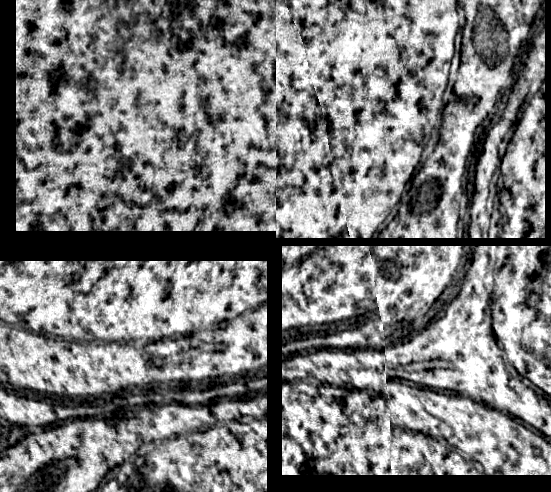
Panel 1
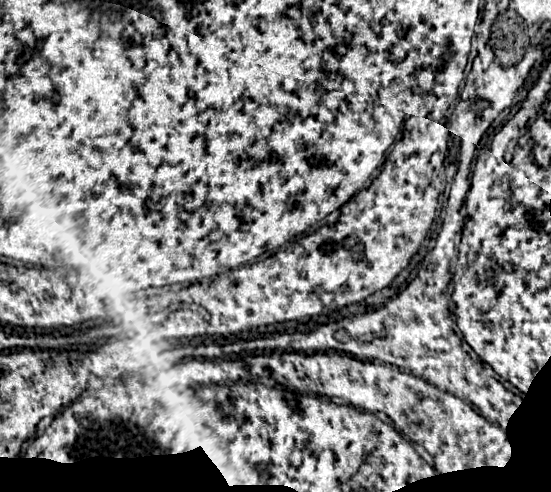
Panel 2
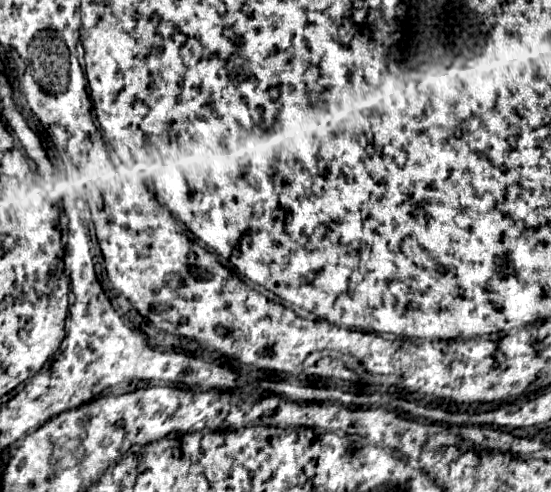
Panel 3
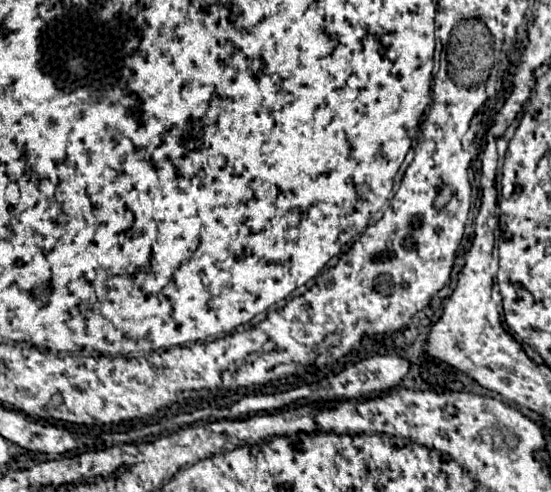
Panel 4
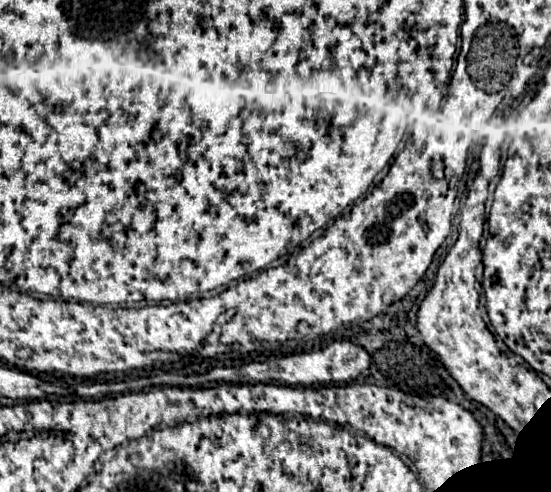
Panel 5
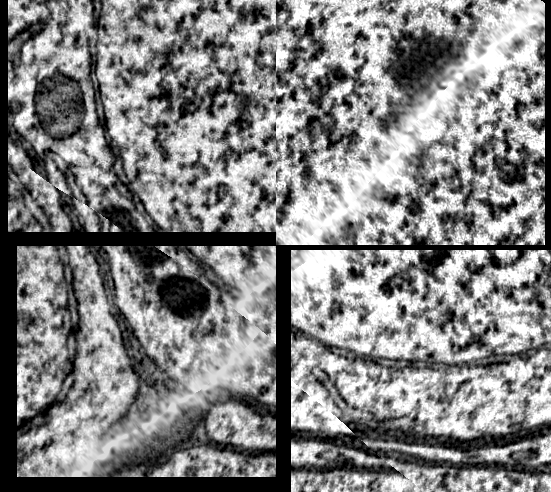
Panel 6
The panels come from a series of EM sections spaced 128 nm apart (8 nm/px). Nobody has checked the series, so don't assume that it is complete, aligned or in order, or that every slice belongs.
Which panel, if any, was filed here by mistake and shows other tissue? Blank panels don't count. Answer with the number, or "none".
none

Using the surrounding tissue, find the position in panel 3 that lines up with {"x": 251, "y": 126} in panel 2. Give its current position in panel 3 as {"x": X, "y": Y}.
{"x": 287, "y": 159}

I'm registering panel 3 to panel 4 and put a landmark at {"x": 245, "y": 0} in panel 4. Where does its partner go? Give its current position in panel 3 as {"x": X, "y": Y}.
{"x": 270, "y": 0}

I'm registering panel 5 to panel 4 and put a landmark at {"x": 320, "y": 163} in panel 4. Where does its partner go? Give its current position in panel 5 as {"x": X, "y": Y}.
{"x": 314, "y": 139}

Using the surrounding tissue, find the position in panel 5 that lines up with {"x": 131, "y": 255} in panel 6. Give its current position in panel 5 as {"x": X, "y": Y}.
{"x": 433, "y": 188}

